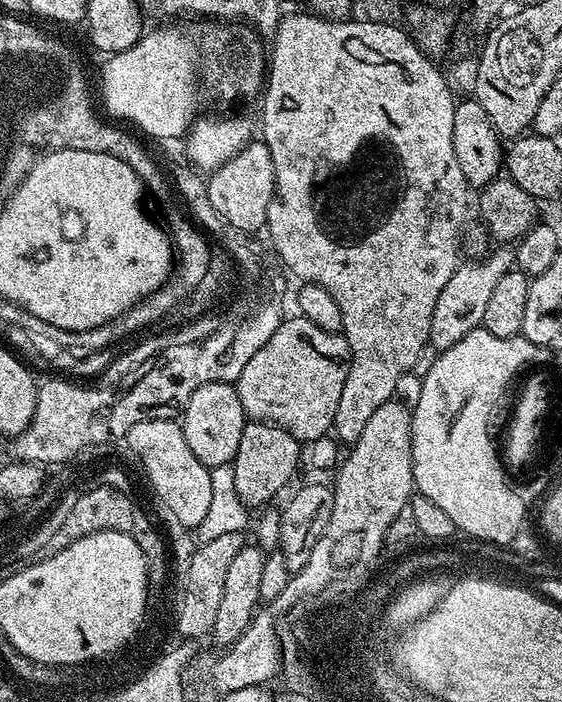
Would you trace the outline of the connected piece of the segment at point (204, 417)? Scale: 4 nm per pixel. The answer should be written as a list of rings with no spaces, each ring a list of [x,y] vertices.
[[[210,382],[199,386],[182,413],[186,443],[190,445],[190,450],[194,450],[194,458],[198,458],[198,462],[205,464],[209,470],[235,460],[245,423],[246,417],[235,383]]]

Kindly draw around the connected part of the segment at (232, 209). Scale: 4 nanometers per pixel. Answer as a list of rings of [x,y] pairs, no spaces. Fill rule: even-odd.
[[[249,142],[230,162],[215,169],[207,177],[211,205],[218,210],[224,222],[238,230],[254,234],[268,223],[270,202],[276,195],[274,182],[274,162],[270,162],[270,150],[263,142]]]

